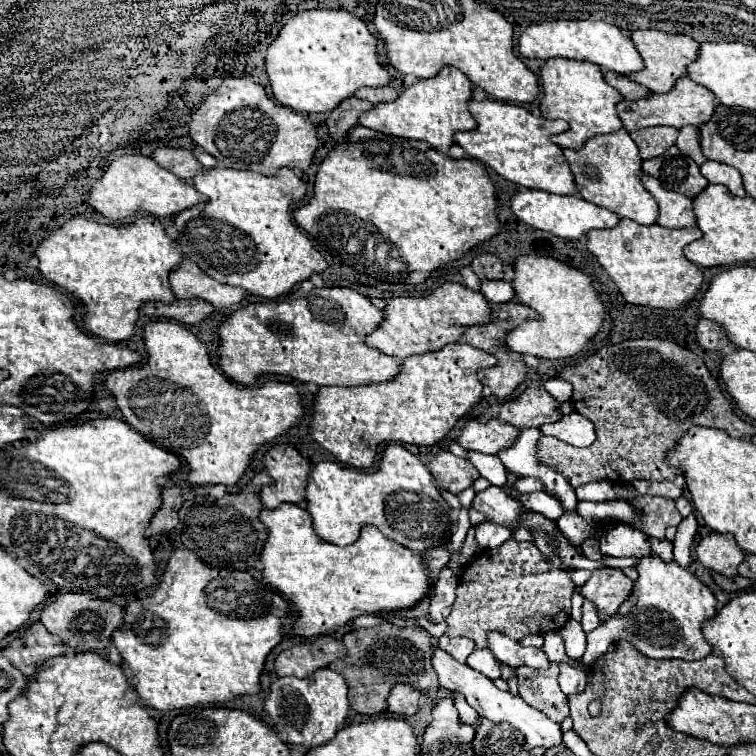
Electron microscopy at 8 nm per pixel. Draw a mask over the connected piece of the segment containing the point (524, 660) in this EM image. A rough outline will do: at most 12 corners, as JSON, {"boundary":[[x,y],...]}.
{"boundary":[[500,632],[488,648],[508,666],[546,668],[542,648],[524,648]]}

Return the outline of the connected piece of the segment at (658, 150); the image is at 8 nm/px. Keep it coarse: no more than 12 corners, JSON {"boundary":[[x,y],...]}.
{"boundary":[[668,126],[636,130],[630,136],[640,158],[660,156],[676,140]]}

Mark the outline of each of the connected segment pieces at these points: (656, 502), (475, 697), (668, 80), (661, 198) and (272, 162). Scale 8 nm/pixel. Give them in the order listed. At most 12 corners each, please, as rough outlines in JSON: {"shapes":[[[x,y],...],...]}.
{"shapes":[[[638,496],[640,522],[630,526],[664,538],[668,526],[682,522],[674,500]],[[434,648],[440,686],[484,718],[524,734],[524,750],[562,744],[562,730],[520,696]],[[632,30],[644,68],[628,78],[668,92],[700,44],[684,34]],[[642,172],[644,188],[656,198],[664,228],[696,226],[692,200],[666,190]],[[250,78],[190,116],[220,166],[306,170],[316,130]]]}

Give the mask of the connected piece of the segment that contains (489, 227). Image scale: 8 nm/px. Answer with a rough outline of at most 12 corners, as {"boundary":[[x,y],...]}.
{"boundary":[[356,124],[296,224],[424,282],[498,232],[484,166]]}

